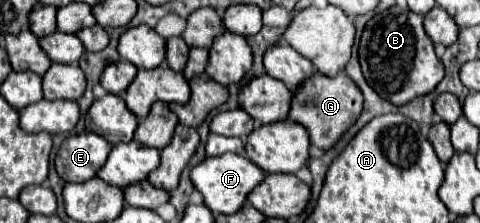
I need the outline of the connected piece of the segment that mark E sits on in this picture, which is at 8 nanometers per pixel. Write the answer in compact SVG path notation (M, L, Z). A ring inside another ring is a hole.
M84 132L64 140L56 156L56 170L64 182L86 182L98 174L112 144L100 134Z

